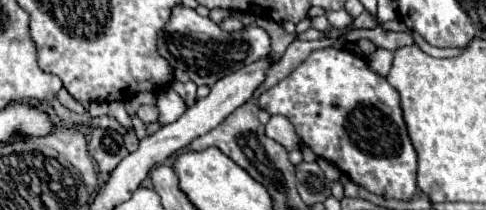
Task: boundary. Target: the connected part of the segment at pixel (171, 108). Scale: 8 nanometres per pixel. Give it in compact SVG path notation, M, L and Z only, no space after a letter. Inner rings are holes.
M171 87L160 91L156 107L160 111L160 117L158 117L160 125L168 125L168 123L176 121L187 109L182 99L180 102L178 101L178 94ZM179 107L182 107L182 109Z

